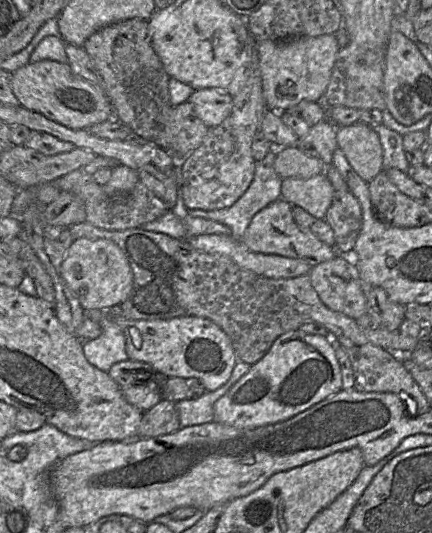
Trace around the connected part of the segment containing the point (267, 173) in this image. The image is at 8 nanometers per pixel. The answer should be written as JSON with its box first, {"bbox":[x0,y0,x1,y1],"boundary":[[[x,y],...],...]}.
{"bbox":[187,150,283,239],"boundary":[[[276,150],[256,161],[254,178],[245,193],[231,206],[218,210],[187,209],[192,217],[222,223],[231,229],[231,236],[241,239],[252,218],[260,210],[281,198],[283,179],[274,169]]]}

